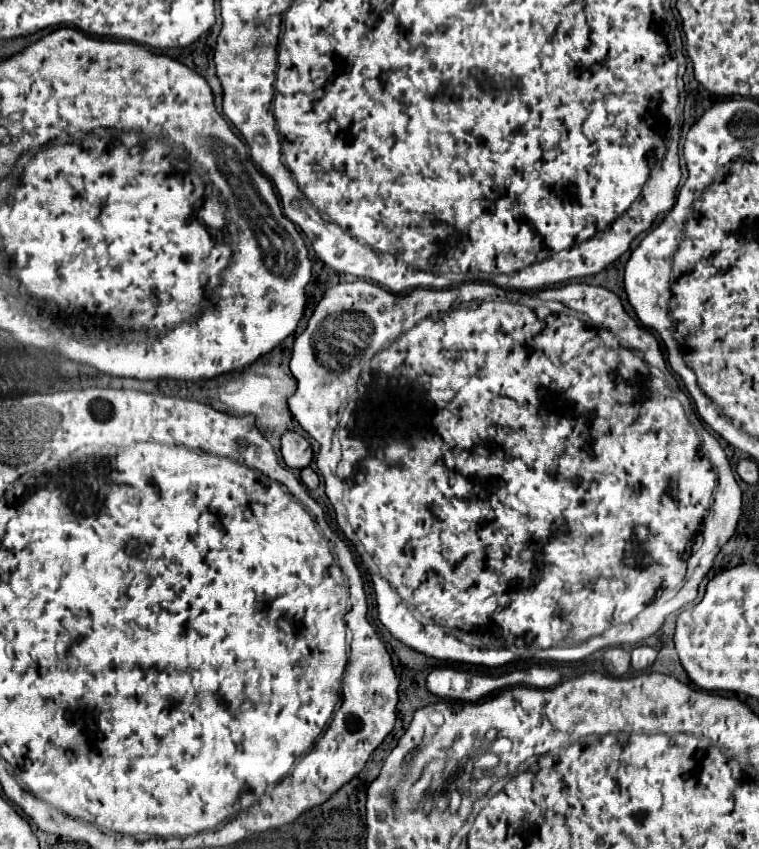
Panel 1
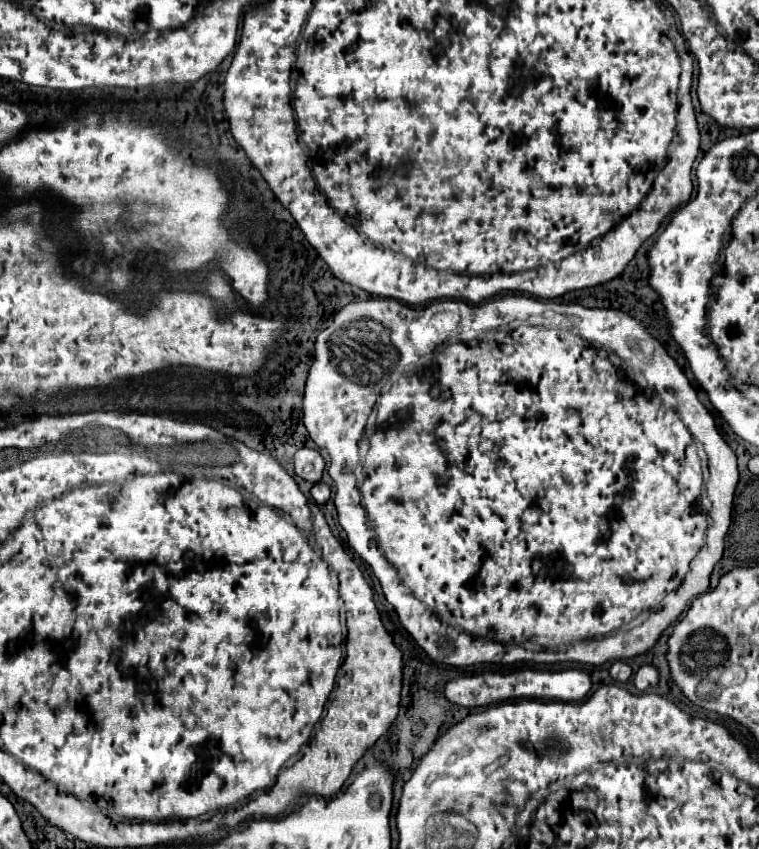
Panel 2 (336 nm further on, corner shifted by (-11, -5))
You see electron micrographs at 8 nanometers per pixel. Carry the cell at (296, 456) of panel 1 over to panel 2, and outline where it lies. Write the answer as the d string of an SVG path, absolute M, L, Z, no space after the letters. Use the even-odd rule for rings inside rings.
M300 449L296 455L294 455L294 467L296 467L296 475L306 479L306 481L312 481L312 483L318 483L322 479L322 473L324 473L324 459L318 451L314 449Z

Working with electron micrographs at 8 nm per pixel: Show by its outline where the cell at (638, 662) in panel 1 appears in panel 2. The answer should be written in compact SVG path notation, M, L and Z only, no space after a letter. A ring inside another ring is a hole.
M644 665L638 669L636 677L634 677L634 685L638 691L646 691L650 687L658 685L658 671L652 665Z

